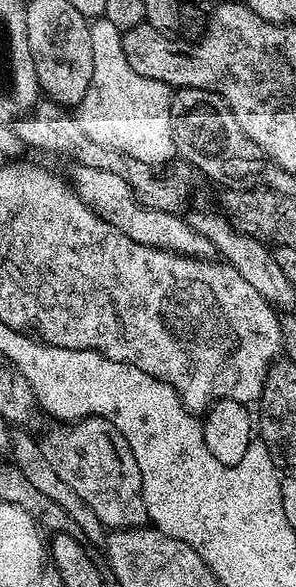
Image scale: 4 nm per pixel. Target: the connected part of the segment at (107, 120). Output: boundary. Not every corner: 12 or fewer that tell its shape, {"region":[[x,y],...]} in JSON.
{"region":[[90,25],[84,134],[151,166],[175,159],[171,88],[128,66],[123,29]]}

